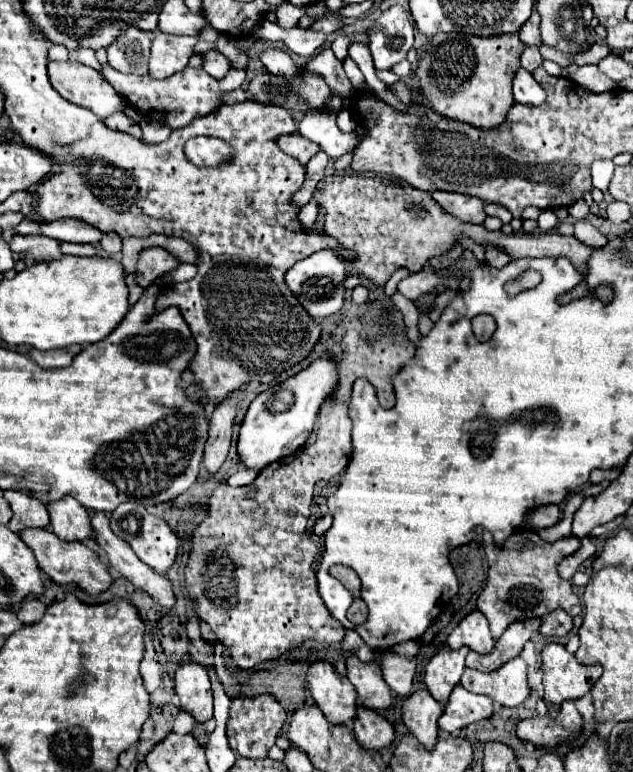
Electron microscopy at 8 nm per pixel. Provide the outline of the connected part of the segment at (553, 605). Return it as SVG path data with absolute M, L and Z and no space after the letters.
M517 529L503 549L497 549L493 541L485 541L485 553L489 561L487 585L477 599L477 609L483 611L491 625L491 635L497 639L509 623L517 619L543 617L559 607L563 607L571 617L581 613L581 599L573 593L571 583L561 579L557 573L557 563L579 549L577 537L565 537L555 543L543 541L533 529Z

